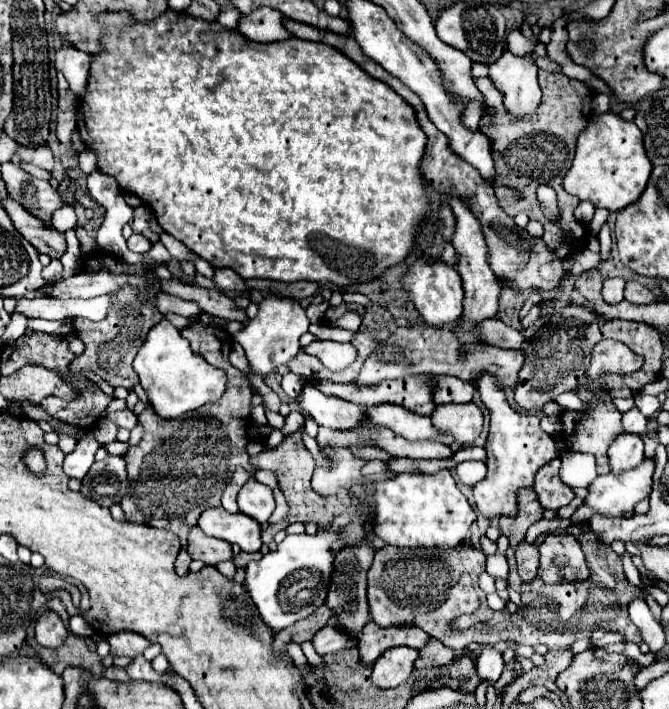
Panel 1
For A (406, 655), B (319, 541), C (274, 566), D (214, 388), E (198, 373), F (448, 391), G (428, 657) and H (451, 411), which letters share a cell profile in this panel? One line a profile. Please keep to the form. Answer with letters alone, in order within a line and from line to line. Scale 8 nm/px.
A
B C
D E
F
G
H

